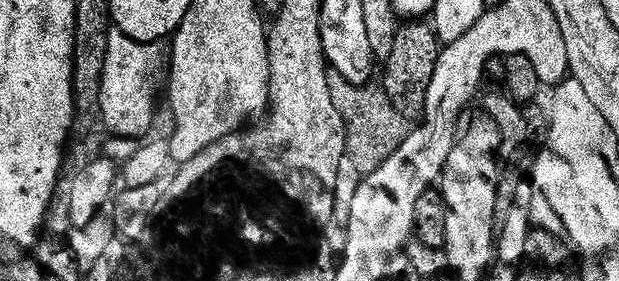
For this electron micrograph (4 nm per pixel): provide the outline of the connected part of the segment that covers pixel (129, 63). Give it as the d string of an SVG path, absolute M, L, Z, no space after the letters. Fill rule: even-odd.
M117 29L110 32L110 45L106 47L106 68L102 72L102 92L100 93L99 121L104 121L104 126L109 135L117 138L143 139L144 133L152 126L156 118L156 101L162 98L162 87L166 82L166 50L158 42L139 42L130 40Z

